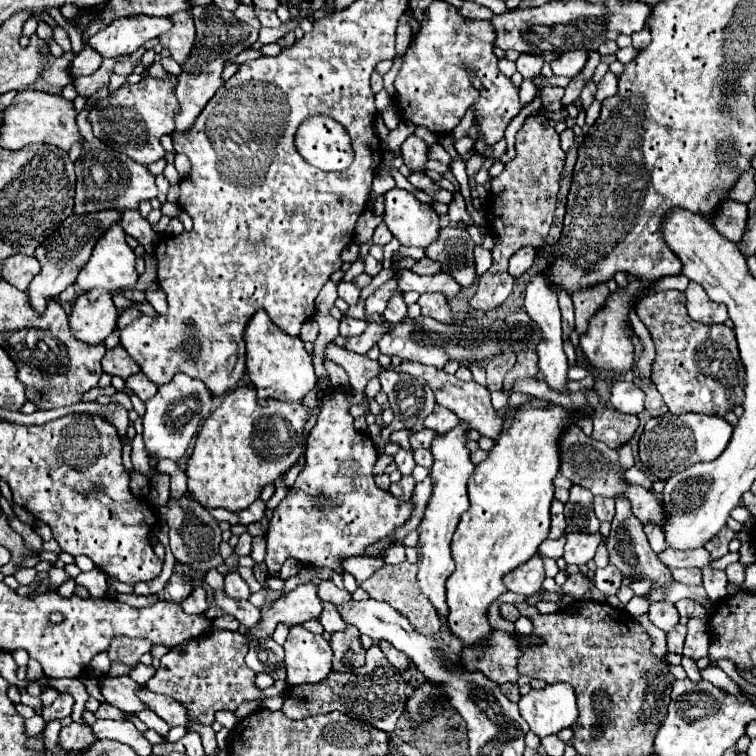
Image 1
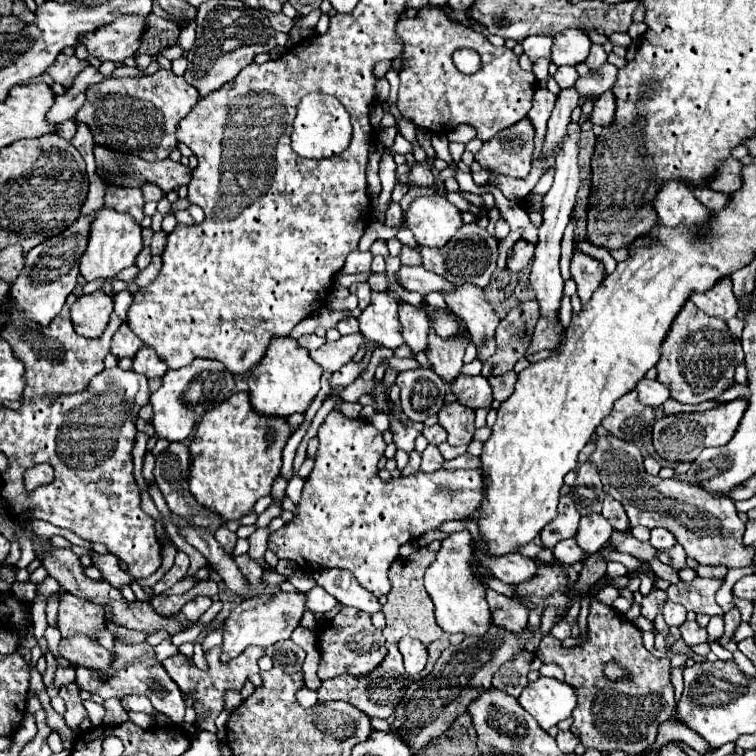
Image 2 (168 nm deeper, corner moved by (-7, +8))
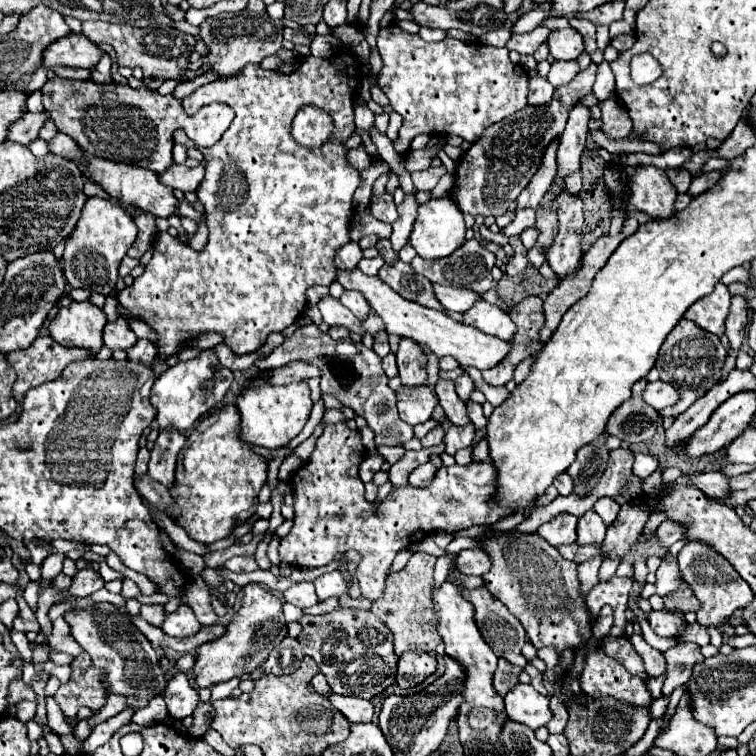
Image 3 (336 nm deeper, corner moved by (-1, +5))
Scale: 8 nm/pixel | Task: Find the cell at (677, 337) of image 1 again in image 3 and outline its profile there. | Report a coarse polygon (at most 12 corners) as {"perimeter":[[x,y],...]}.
{"perimeter":[[682,318],[656,360],[682,398],[676,418],[720,378],[720,338]]}

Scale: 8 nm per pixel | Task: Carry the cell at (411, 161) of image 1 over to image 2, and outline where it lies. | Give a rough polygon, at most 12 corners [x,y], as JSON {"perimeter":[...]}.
{"perimeter":[[416,161],[408,179],[428,187],[434,183],[434,161]]}

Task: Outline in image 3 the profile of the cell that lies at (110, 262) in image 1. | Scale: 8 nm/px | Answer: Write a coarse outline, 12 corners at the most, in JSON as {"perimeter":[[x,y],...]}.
{"perimeter":[[88,198],[66,240],[72,288],[108,296],[138,228],[122,206]]}

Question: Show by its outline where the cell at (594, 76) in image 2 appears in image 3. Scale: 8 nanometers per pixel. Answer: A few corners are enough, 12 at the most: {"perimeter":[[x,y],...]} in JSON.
{"perimeter":[[596,64],[482,132],[456,164],[460,212],[498,218],[592,92]]}

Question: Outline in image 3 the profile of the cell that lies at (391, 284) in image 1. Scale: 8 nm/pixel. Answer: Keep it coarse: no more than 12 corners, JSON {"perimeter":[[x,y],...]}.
{"perimeter":[[434,284],[436,298],[452,312],[464,314],[482,296],[474,290]]}

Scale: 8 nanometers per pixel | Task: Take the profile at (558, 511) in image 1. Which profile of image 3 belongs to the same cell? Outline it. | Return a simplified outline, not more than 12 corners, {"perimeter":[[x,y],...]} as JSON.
{"perimeter":[[558,514],[538,528],[552,546],[576,542],[572,514]]}

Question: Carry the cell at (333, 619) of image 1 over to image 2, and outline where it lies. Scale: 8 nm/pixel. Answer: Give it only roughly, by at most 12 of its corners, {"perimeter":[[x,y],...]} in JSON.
{"perimeter":[[320,585],[306,593],[308,609],[314,613],[332,611],[338,601]]}

